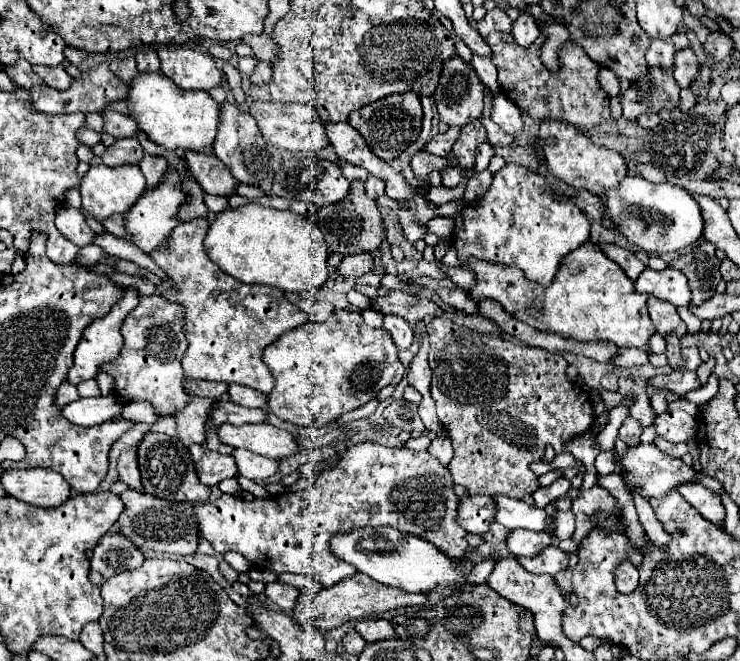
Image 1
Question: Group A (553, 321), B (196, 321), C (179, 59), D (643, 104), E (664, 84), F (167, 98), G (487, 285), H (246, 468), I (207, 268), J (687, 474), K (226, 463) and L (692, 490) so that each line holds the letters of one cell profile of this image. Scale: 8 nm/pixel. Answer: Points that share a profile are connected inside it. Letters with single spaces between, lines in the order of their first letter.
A G
B I
C
D E
F
H
J
K
L

